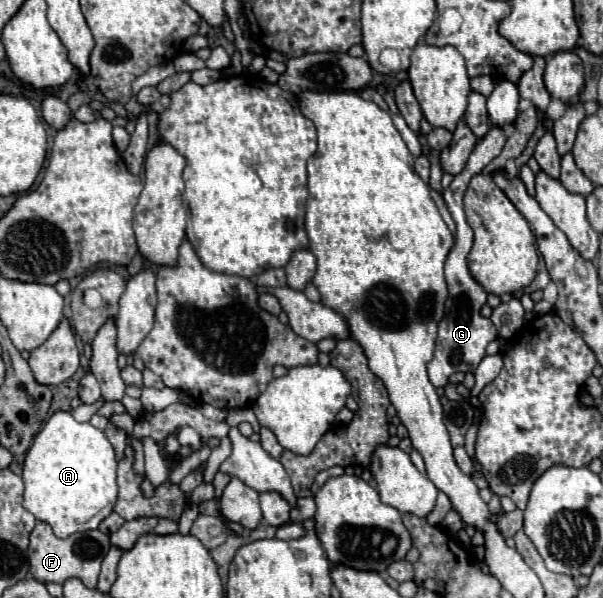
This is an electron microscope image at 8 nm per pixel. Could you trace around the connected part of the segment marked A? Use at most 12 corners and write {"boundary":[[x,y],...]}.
{"boundary":[[57,411],[23,463],[23,507],[61,539],[117,501],[105,433]]}

